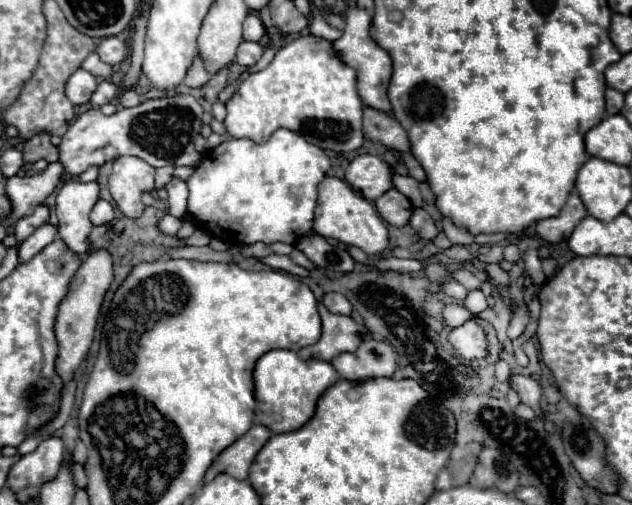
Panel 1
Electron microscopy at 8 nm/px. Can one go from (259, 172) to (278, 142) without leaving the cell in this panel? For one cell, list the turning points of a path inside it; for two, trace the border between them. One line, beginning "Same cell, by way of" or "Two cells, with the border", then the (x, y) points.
Same cell, by way of (258, 170)

